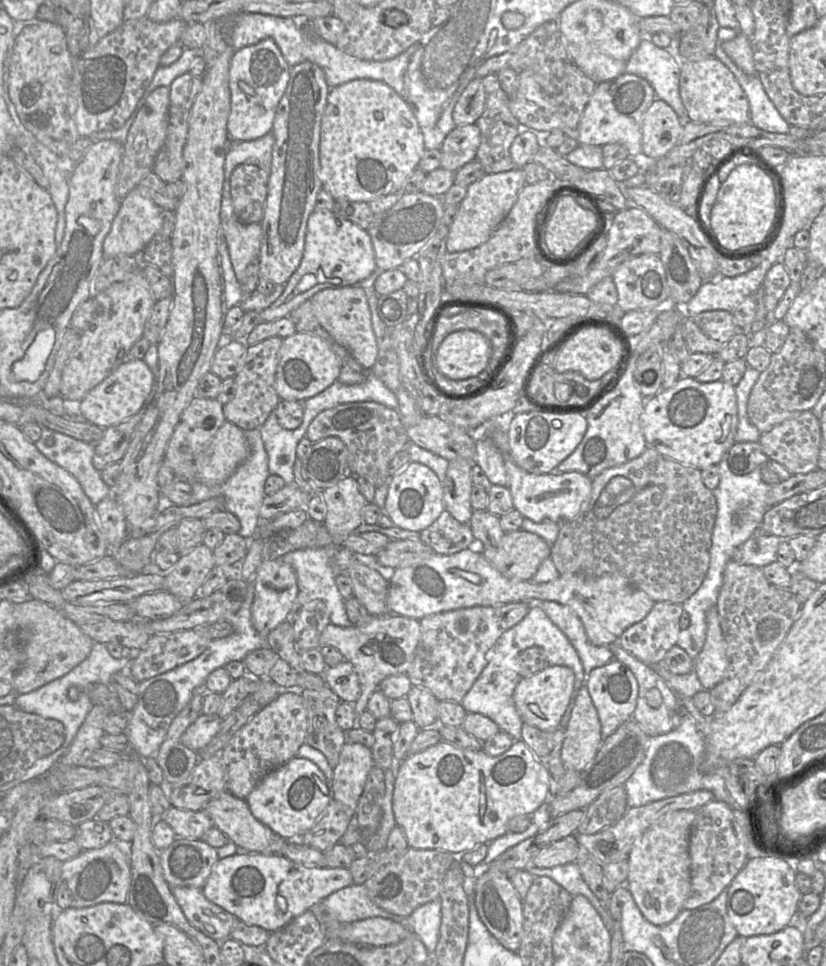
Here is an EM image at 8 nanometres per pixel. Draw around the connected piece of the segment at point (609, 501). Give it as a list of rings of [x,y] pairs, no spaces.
[[[647,447],[637,458],[622,465],[608,468],[592,479],[592,490],[589,501],[574,519],[560,524],[558,537],[551,545],[550,558],[560,575],[572,573],[598,577],[606,573],[618,573],[625,576],[635,587],[644,591],[655,602],[668,601],[682,604],[698,590],[707,574],[710,564],[712,532],[717,510],[716,498],[712,490],[704,485],[701,470],[683,465],[661,455],[654,448]]]

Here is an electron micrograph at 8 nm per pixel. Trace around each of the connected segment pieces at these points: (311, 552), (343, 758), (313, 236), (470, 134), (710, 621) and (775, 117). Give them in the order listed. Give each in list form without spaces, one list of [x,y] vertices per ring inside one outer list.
[[[333,544],[333,546],[322,548],[305,548],[296,550],[281,558],[284,563],[290,565],[295,571],[298,585],[298,595],[294,605],[286,617],[286,622],[292,624],[296,614],[304,604],[313,600],[321,600],[324,602],[328,610],[328,616],[331,624],[339,627],[353,626],[346,613],[345,599],[341,596],[334,580],[335,574],[331,566],[331,557],[336,552],[337,549]]]
[[[346,742],[341,749],[338,764],[333,769],[332,799],[355,811],[373,766],[369,747]]]
[[[315,209],[308,218],[300,265],[284,285],[282,295],[260,312],[261,322],[270,322],[288,316],[323,289],[353,286],[369,277],[375,269],[374,249],[367,230],[332,211]]]
[[[476,124],[456,126],[440,147],[440,168],[456,172],[475,159],[479,145],[480,130]]]
[[[716,607],[706,613],[707,632],[705,643],[694,659],[693,671],[696,673],[704,690],[711,690],[723,678],[728,667],[726,641],[719,622]]]
[[[720,27],[714,56],[734,74],[744,90],[750,107],[750,122],[767,132],[788,134],[791,125],[770,100],[758,76],[744,73],[722,49],[722,43],[735,38],[738,32],[732,28]]]

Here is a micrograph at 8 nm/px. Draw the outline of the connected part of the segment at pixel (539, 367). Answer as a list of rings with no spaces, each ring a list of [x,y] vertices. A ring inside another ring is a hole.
[[[554,350],[542,355],[534,364],[524,385],[524,395],[532,402],[539,404],[584,404],[610,378],[610,371],[597,380],[588,380],[581,373],[568,371],[559,373],[554,369]]]

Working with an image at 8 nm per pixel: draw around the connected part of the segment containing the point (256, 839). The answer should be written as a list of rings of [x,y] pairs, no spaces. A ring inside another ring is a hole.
[[[228,791],[210,800],[204,811],[212,820],[214,827],[223,832],[230,842],[238,847],[238,854],[259,853],[280,855],[282,846],[287,841],[258,821],[252,815],[246,800],[239,799]]]

